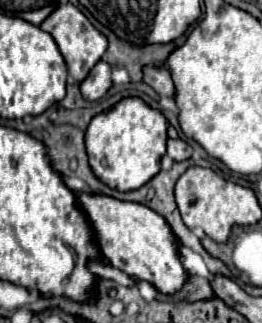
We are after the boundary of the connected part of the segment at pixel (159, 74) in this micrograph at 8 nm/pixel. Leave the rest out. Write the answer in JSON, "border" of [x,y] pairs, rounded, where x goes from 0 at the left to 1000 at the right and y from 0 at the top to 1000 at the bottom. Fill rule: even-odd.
{"border":[[[550,207],[550,257],[565,257],[611,300],[664,307],[664,294],[672,294],[664,251],[656,251],[656,269],[649,269],[649,220],[641,214]]]}

